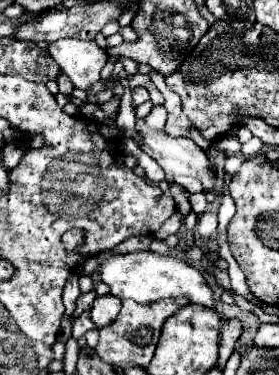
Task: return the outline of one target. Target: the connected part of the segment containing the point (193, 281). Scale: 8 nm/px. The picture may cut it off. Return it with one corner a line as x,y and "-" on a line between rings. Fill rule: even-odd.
133,251
125,255
109,255
99,271
99,279
109,285
111,295
119,299
133,299
137,303
153,303
167,297
187,297
191,303
213,307
213,291
203,281
203,275
183,261
171,255
159,255
153,251

